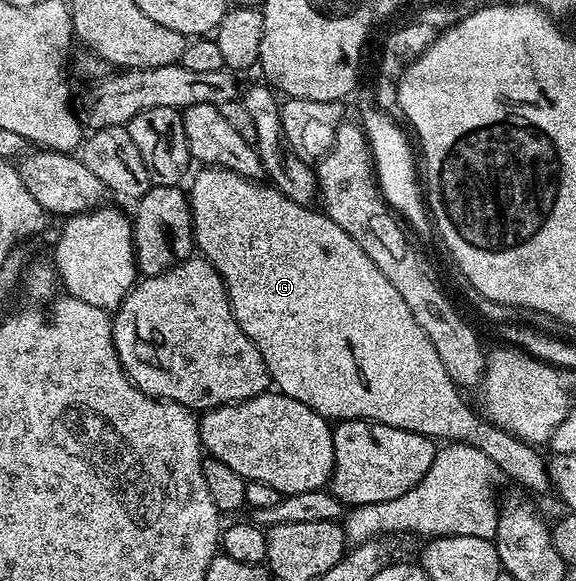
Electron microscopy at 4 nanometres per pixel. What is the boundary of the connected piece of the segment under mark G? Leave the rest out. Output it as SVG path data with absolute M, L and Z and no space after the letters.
M201 166L196 169L198 172L193 176L193 185L187 188L189 198L189 209L193 215L193 243L196 251L215 270L221 275L221 280L225 283L225 292L229 295L229 305L235 314L235 322L251 338L251 342L263 354L263 362L269 371L269 378L272 387L278 392L282 392L287 398L295 398L295 402L303 402L303 406L311 406L320 416L324 416L330 422L340 422L342 420L368 420L375 424L386 424L395 426L399 430L411 430L420 436L427 436L437 442L456 442L459 444L470 444L495 462L498 473L503 474L509 480L514 480L517 484L522 484L529 492L549 492L551 485L549 483L549 466L546 457L540 456L538 449L532 444L524 443L518 436L513 436L509 432L502 431L501 428L494 427L487 420L483 419L476 407L473 408L464 400L462 389L447 374L443 367L443 362L439 354L435 354L435 346L431 346L431 338L411 318L411 310L407 310L407 302L403 302L403 294L387 282L387 274L363 254L359 242L347 234L331 218L326 216L324 211L318 210L313 206L296 204L291 198L287 198L282 192L277 191L272 186L261 186L254 179L247 176L240 176L239 173L233 172L229 168L211 168Z

